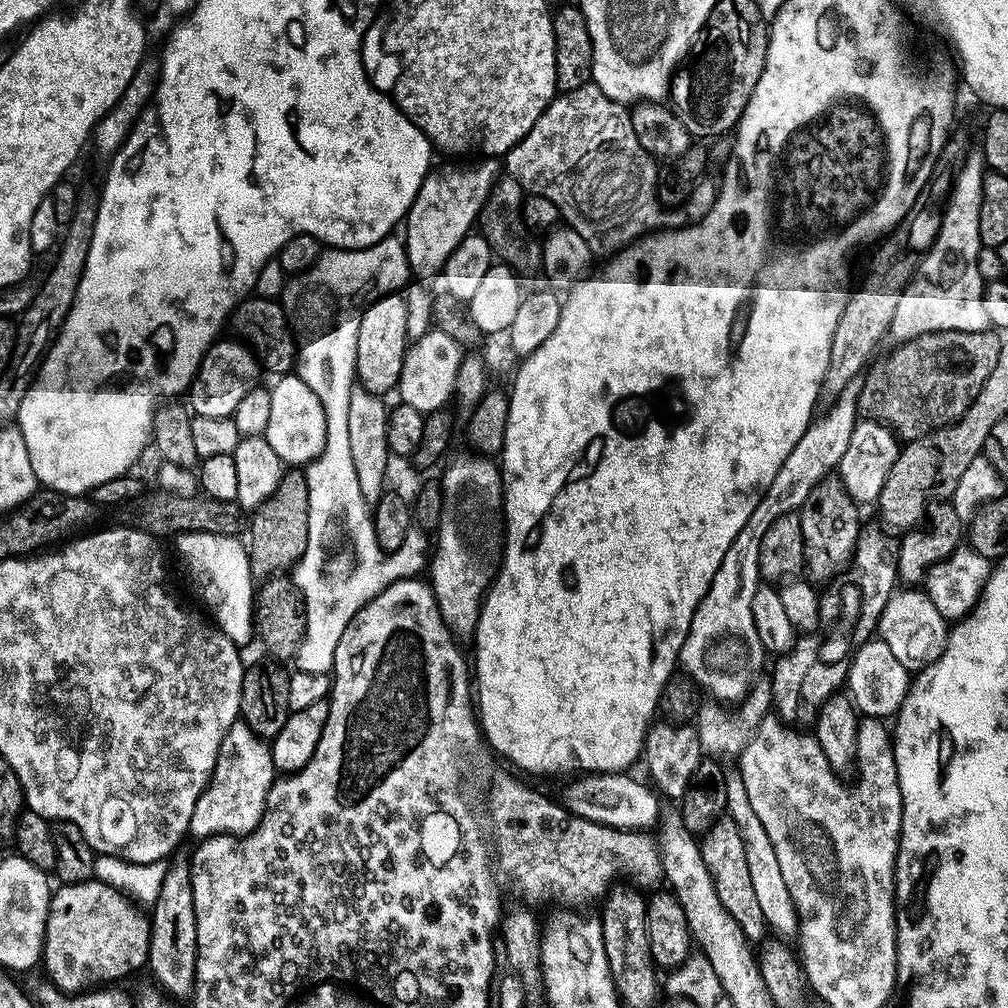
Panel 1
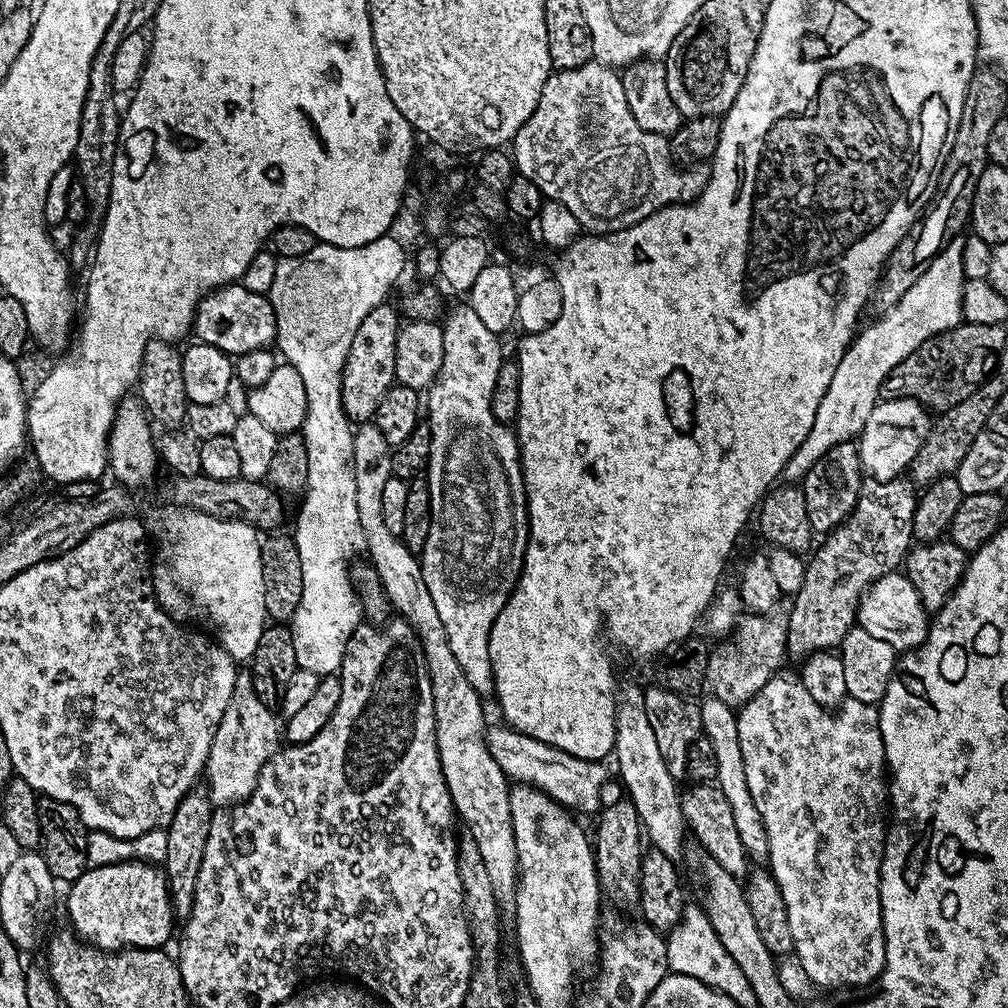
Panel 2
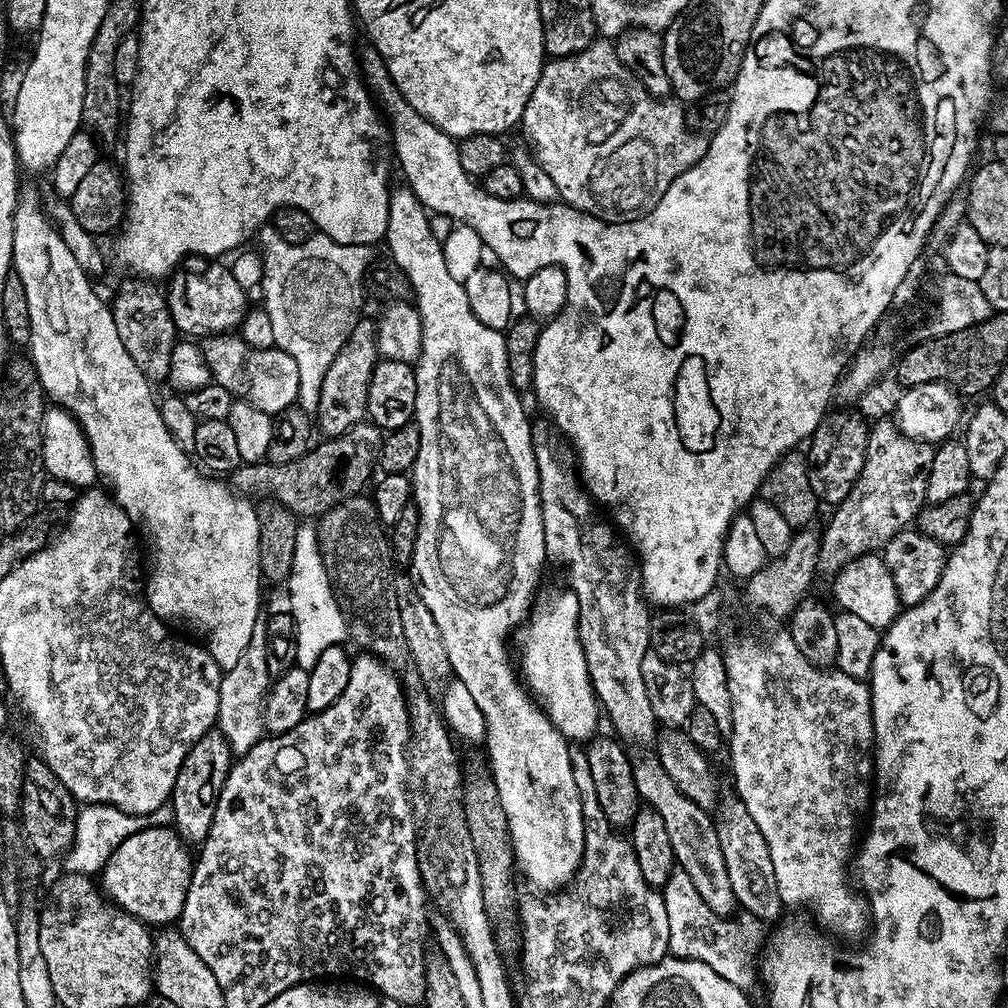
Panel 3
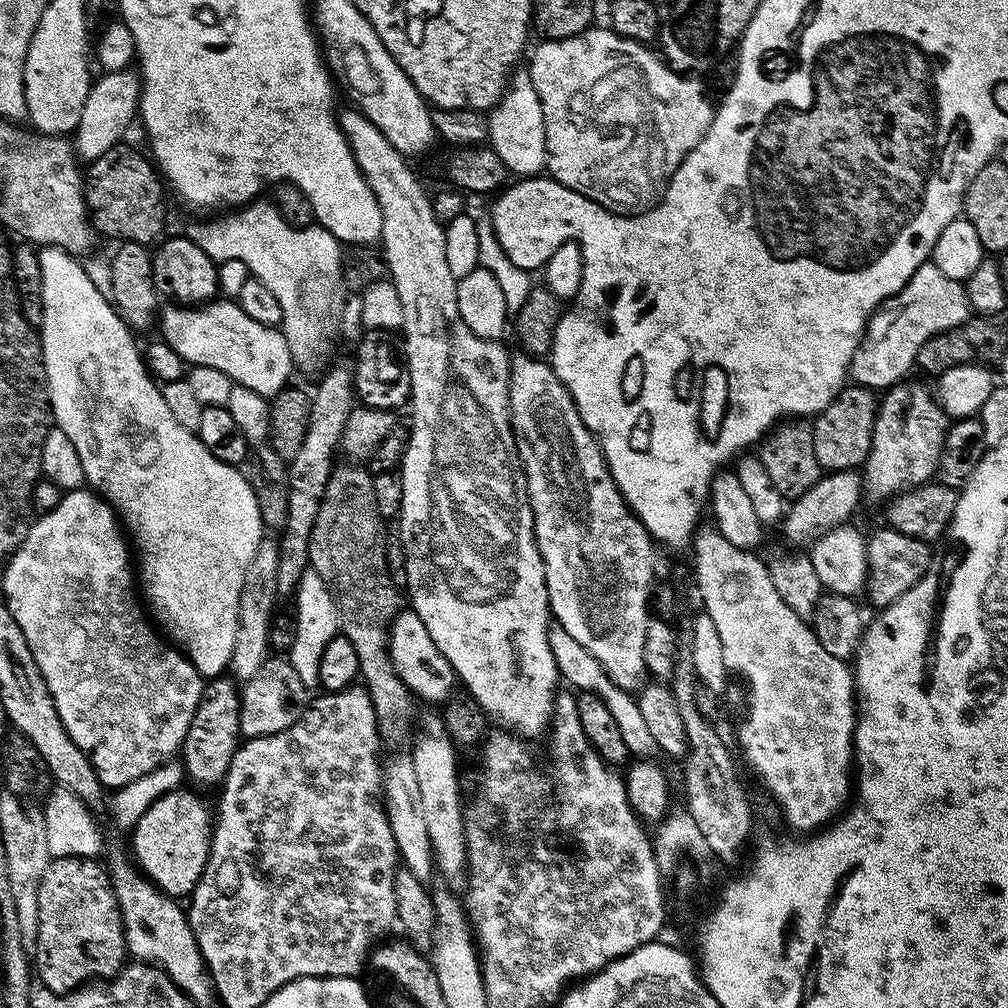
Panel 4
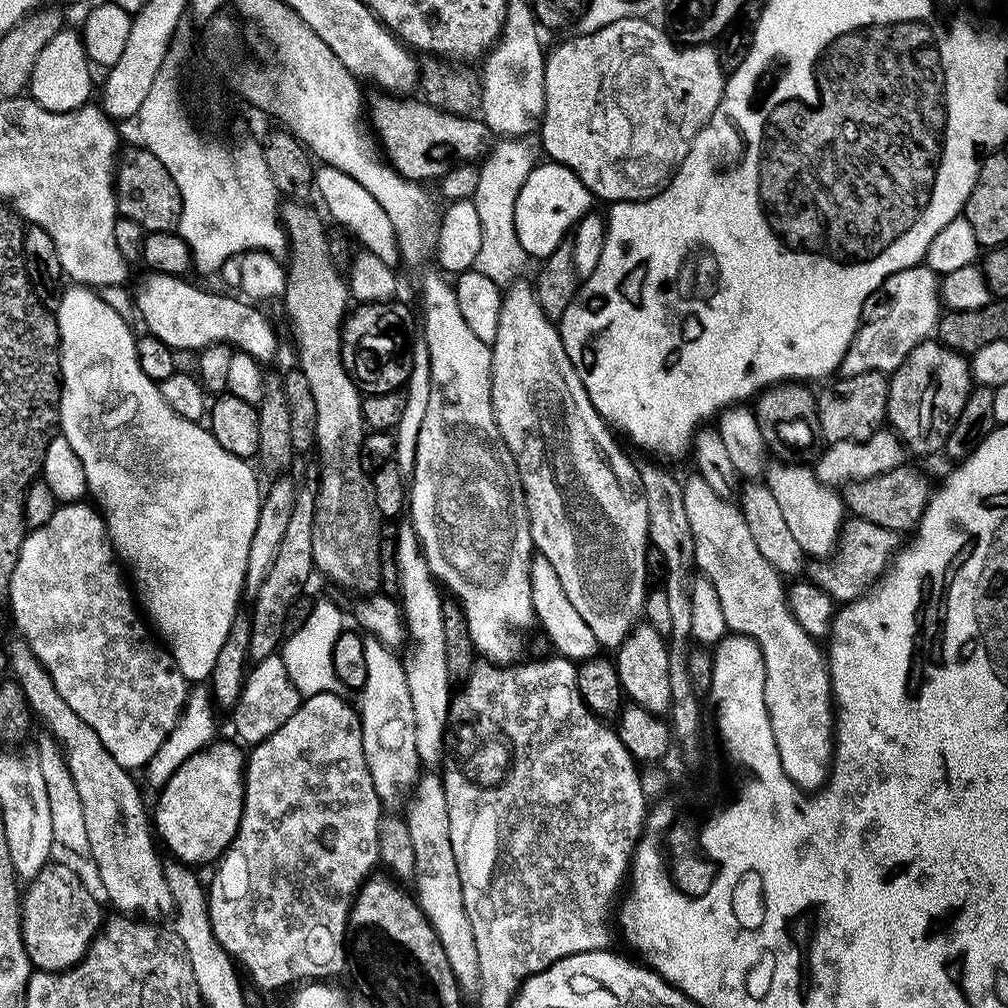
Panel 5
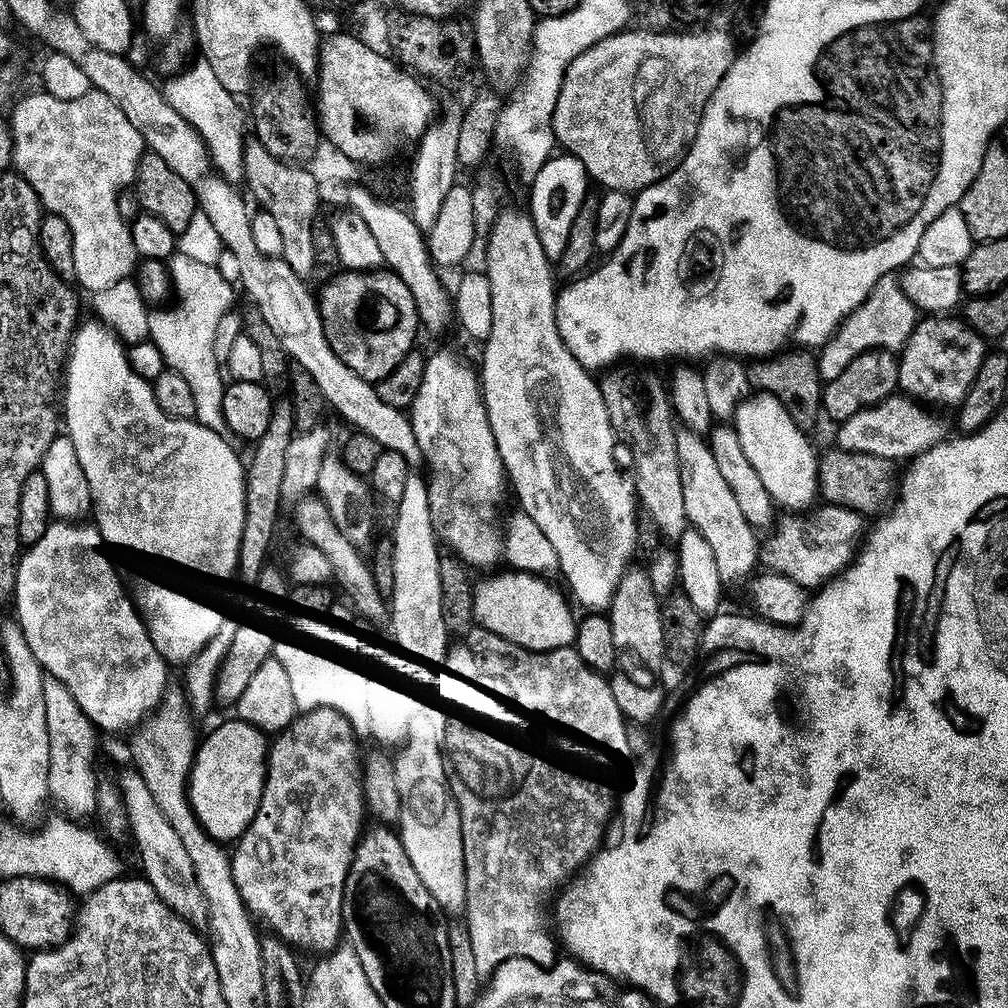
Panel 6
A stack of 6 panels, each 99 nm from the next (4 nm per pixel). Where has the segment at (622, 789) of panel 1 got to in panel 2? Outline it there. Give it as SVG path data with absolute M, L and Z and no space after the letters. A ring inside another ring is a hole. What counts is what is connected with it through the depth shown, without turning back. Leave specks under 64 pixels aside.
M499 723L489 725L485 735L486 746L492 758L511 781L530 784L570 810L576 809L577 806L580 811L592 815L600 810L602 806L600 798L608 778L605 763L579 759L509 728L505 723Z

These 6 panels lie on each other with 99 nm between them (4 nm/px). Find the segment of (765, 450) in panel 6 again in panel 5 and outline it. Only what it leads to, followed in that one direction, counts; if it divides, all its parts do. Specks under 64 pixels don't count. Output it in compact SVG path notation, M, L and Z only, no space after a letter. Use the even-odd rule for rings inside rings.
M780 462L777 468L769 467L766 483L786 517L786 527L794 534L798 546L802 546L805 557L827 558L832 555L840 539L840 530L846 519L844 501L835 491L822 482L818 482L815 471L803 463L789 466Z

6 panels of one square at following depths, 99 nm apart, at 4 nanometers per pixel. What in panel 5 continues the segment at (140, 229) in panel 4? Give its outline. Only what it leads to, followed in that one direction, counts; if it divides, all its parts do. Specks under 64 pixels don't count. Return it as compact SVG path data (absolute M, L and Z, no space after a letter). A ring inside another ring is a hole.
M136 144L126 148L121 151L114 173L117 213L138 222L147 233L175 231L180 225L182 198L174 178L147 148Z

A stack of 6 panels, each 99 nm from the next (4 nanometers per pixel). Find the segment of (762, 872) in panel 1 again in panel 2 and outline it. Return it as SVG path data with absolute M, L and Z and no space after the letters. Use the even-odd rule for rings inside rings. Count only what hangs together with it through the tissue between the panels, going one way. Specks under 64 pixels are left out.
M711 694L699 701L700 727L702 735L710 738L714 745L714 758L718 761L718 770L714 783L726 794L726 802L730 802L730 810L734 810L734 823L738 830L738 838L742 838L742 846L747 850L749 859L756 862L767 861L768 839L766 826L762 822L762 814L758 814L758 806L754 806L754 798L750 798L750 786L746 786L746 762L742 762L742 746L738 742L737 713L726 702Z

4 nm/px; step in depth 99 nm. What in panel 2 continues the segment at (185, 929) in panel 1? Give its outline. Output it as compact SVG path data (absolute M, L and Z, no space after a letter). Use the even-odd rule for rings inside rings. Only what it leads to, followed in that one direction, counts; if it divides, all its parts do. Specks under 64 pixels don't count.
M204 790L187 792L178 802L172 820L166 825L168 837L162 871L168 881L168 894L172 897L172 911L177 917L187 918L192 913L192 903L196 900L198 870L202 870L202 854L206 850L206 838L210 838L214 805Z

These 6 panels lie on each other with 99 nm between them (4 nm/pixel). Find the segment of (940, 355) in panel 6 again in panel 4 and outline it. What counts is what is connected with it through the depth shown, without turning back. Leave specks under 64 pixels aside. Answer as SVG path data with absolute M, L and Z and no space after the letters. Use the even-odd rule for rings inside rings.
M908 382L892 385L878 400L872 449L862 465L863 495L887 502L908 488L929 483L940 467L940 452L949 427L949 417L935 399L928 400L924 392L912 392Z

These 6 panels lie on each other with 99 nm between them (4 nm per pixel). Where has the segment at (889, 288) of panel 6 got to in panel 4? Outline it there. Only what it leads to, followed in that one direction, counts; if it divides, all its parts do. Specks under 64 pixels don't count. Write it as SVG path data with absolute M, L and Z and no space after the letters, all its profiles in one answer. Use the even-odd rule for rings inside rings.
M925 262L914 270L902 290L884 301L873 312L864 337L852 355L850 376L859 387L887 390L901 383L908 371L913 371L918 350L930 338L958 326L970 315L967 287L954 278L946 278L938 266Z

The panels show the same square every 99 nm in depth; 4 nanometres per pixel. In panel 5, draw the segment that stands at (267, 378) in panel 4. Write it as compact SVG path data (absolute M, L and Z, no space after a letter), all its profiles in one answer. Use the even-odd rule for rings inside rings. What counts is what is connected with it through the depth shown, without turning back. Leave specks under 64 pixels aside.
M147 271L132 288L133 307L141 316L151 336L161 338L173 350L203 351L214 344L227 344L237 351L250 354L261 364L267 364L278 350L276 332L267 316L257 305L198 288L185 277Z

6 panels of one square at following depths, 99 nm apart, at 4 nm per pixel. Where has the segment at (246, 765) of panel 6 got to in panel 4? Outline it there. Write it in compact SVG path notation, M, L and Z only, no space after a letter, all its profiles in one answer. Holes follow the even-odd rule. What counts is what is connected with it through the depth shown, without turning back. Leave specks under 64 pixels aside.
M180 786L175 791L168 792L157 798L149 809L138 818L135 827L131 829L132 844L130 852L139 869L160 888L166 895L173 898L191 897L196 888L196 883L208 867L208 855L212 849L212 829L214 827L213 809L208 809L208 804L196 792L187 792L186 787Z

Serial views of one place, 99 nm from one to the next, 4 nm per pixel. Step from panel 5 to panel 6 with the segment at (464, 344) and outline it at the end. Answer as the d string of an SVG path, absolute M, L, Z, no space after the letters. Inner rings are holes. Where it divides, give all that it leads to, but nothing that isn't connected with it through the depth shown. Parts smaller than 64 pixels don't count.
M452 352L429 355L424 361L424 376L410 400L410 419L414 438L418 438L418 446L424 455L424 464L432 467L427 485L433 530L439 543L472 568L488 568L491 564L501 563L502 528L499 523L496 525L496 519L500 516L504 488L506 492L506 473L484 409L477 369L463 364Z

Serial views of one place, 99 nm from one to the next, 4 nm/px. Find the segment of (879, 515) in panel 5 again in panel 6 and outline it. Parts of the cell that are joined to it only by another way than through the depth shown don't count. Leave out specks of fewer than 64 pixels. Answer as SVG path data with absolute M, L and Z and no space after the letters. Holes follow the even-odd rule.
M833 447L819 457L818 492L827 503L842 506L851 512L869 514L879 513L889 507L898 488L898 468L893 461L878 458L872 454L846 452L842 448Z

